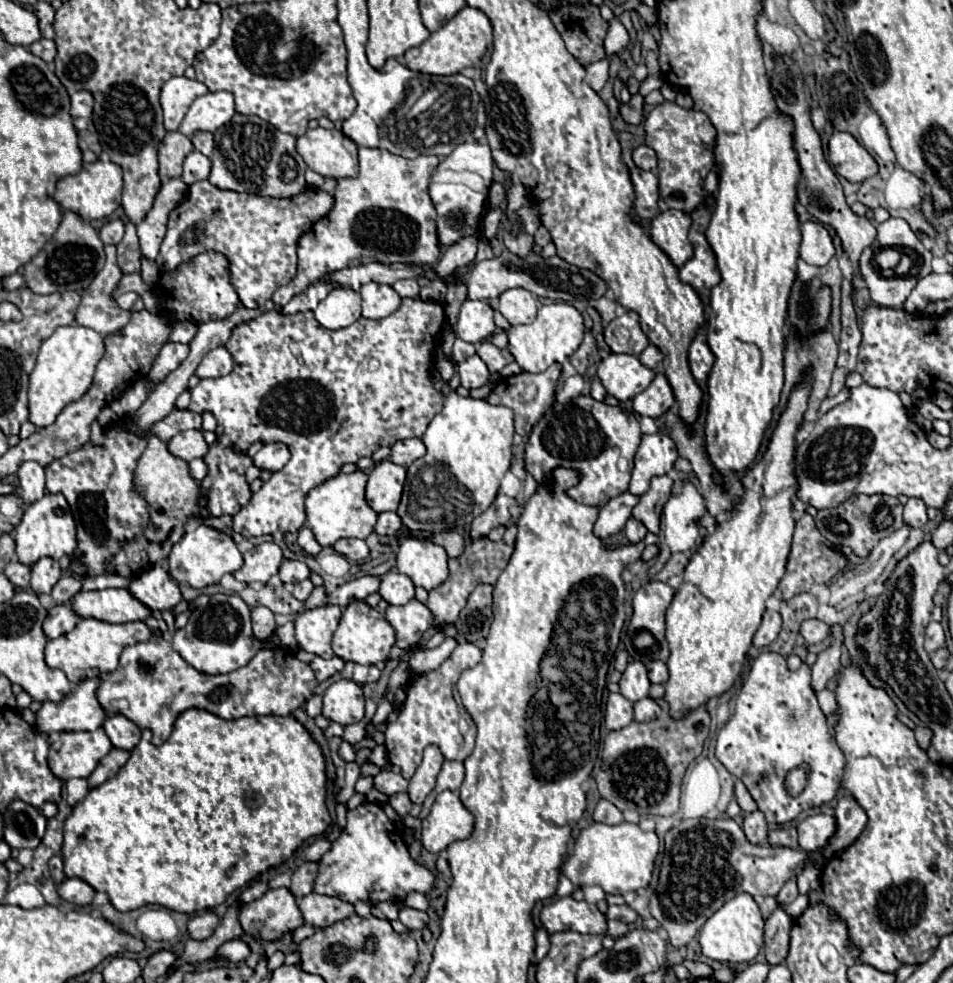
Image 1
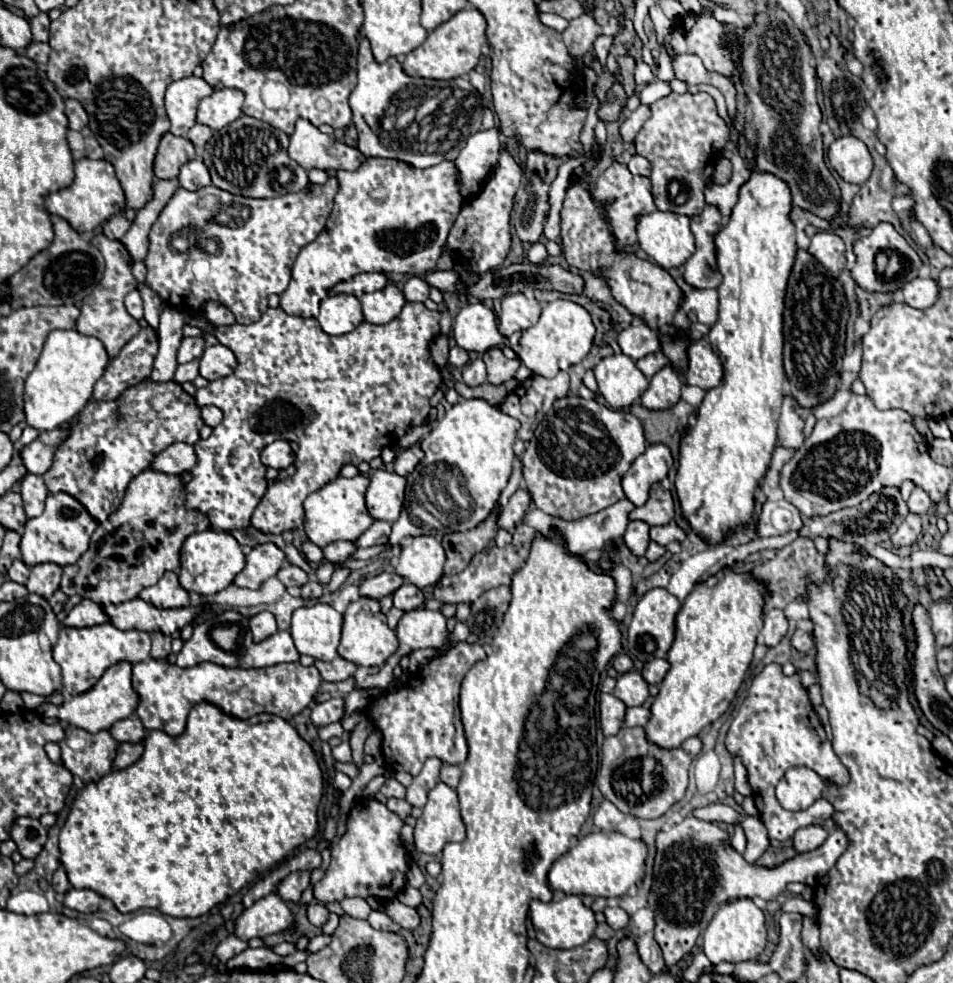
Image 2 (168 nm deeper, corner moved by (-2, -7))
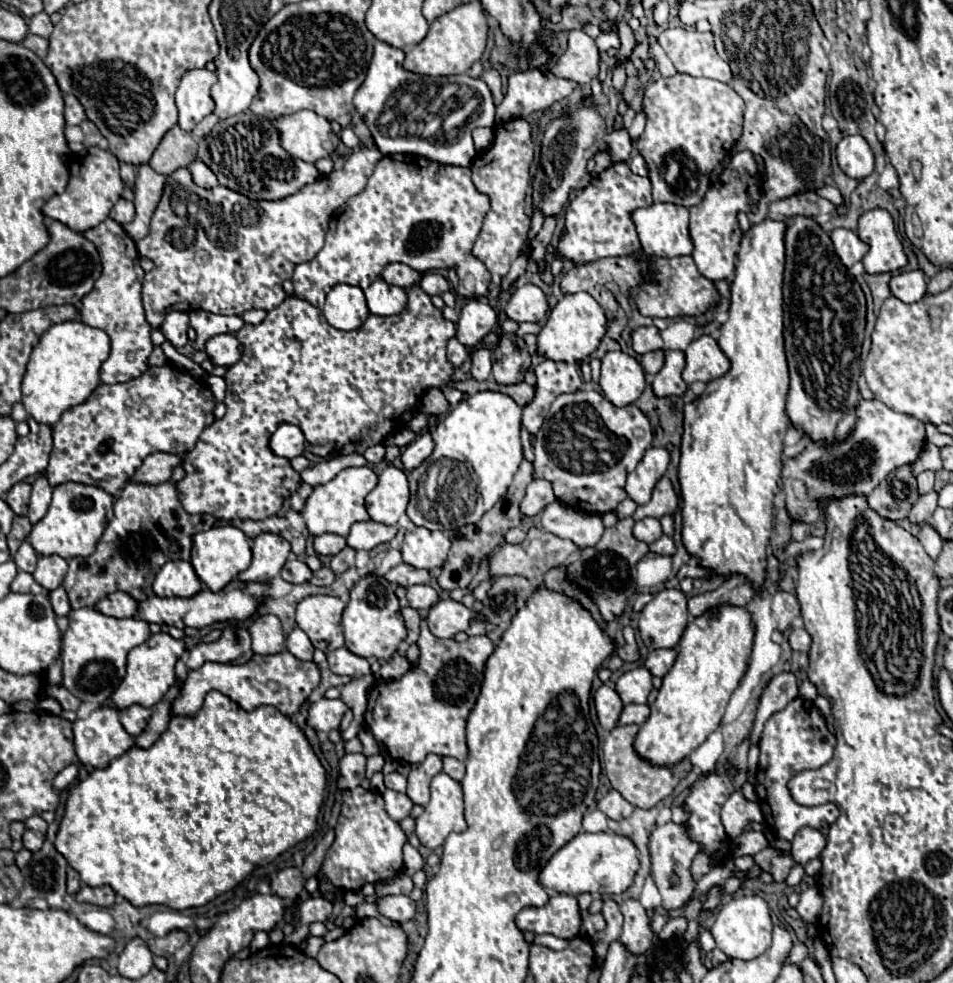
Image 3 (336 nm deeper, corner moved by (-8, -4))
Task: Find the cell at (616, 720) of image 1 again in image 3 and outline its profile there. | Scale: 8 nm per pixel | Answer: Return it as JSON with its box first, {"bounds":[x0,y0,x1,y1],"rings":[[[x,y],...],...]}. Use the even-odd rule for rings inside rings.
{"bounds":[595,685,623,731],"rings":[[[601,685],[595,695],[595,711],[597,711],[597,717],[599,717],[599,725],[607,731],[611,731],[615,725],[617,725],[617,719],[621,715],[621,709],[623,709],[623,703],[617,695],[615,689],[607,687],[607,685]]]}

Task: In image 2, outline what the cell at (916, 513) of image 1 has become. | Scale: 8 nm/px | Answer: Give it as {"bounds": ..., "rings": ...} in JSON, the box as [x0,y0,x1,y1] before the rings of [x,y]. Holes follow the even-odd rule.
{"bounds":[907,488,931,516],"rings":[[[915,488],[913,492],[911,492],[911,496],[909,496],[909,500],[907,500],[907,506],[909,506],[909,512],[913,512],[913,514],[919,514],[919,516],[923,516],[923,514],[927,514],[929,512],[929,508],[931,508],[931,500],[929,500],[929,496],[921,490],[921,488]]]}

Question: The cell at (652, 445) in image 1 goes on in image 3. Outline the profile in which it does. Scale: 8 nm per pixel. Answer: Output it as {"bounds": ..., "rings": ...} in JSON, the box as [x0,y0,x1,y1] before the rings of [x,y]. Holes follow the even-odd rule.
{"bounds":[625,447,669,505],"rings":[[[651,447],[645,453],[645,457],[639,461],[639,465],[635,467],[637,475],[627,475],[627,485],[625,485],[627,495],[637,505],[647,503],[651,499],[651,491],[653,491],[655,483],[667,471],[667,465],[669,465],[669,453],[667,453],[667,449]]]}

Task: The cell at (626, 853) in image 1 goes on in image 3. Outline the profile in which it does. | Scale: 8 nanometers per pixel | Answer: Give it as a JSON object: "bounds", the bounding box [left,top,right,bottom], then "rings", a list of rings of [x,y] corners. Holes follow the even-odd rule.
{"bounds":[537,833,639,895],"rings":[[[577,833],[569,843],[565,843],[539,871],[537,879],[545,889],[555,889],[559,893],[579,895],[579,893],[623,893],[639,869],[637,849],[631,839],[615,833]]]}

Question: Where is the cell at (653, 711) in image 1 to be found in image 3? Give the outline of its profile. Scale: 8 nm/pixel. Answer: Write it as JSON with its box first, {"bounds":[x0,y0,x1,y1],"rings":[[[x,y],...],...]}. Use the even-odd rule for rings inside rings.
{"bounds":[619,705,651,725],"rings":[[[625,705],[621,711],[621,717],[619,717],[619,725],[629,725],[629,723],[643,725],[647,721],[649,713],[651,711],[647,705]]]}

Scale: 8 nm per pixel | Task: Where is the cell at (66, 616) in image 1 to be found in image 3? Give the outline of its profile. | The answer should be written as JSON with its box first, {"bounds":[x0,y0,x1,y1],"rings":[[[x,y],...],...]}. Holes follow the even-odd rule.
{"bounds":[95,591,137,617],"rings":[[[115,591],[107,595],[103,601],[95,605],[101,613],[111,617],[135,617],[137,615],[137,601],[131,599],[125,591]]]}

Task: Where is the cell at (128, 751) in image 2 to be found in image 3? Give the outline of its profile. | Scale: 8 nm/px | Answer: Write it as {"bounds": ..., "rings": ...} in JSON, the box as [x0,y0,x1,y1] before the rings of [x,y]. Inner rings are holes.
{"bounds":[135,699,173,749],"rings":[[[165,699],[159,701],[155,705],[155,711],[153,711],[145,731],[135,739],[135,745],[143,747],[143,749],[151,747],[159,739],[159,735],[167,729],[167,723],[171,721],[171,717],[173,717],[173,713],[171,713],[171,701],[165,701]]]}

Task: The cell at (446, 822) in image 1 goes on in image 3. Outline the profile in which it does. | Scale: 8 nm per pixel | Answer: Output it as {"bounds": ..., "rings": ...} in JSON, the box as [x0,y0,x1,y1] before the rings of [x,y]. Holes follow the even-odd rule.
{"bounds":[415,773,465,849],"rings":[[[447,773],[435,775],[431,781],[431,799],[425,805],[425,813],[415,819],[415,833],[421,845],[435,849],[443,845],[449,833],[465,831],[463,817],[463,793],[461,785]]]}

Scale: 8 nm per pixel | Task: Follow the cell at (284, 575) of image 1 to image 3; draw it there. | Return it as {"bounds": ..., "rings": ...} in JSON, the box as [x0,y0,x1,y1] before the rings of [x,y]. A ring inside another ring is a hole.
{"bounds":[281,559,313,585],"rings":[[[291,559],[281,569],[281,577],[289,583],[295,583],[295,585],[297,583],[307,583],[311,579],[311,575],[313,575],[311,569],[301,559]]]}

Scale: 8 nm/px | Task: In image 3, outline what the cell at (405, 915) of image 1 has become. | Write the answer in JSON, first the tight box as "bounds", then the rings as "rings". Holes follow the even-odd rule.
{"bounds":[377,895,415,923],"rings":[[[389,895],[389,897],[383,897],[379,903],[377,903],[377,909],[383,917],[395,921],[395,923],[403,923],[403,921],[409,921],[413,919],[415,915],[415,901],[409,899],[407,895]]]}

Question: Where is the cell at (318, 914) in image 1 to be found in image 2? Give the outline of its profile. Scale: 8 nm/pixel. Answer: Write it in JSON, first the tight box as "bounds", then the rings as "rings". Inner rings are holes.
{"bounds":[307,902,329,928],"rings":[[[321,902],[309,904],[309,906],[307,906],[307,918],[309,918],[309,922],[311,922],[313,926],[321,928],[321,926],[327,922],[327,918],[329,918],[329,910],[327,910]]]}

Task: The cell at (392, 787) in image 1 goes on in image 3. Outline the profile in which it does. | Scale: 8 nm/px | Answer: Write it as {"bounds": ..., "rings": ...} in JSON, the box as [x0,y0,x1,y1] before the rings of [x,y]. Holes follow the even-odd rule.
{"bounds":[385,771,407,793],"rings":[[[397,771],[395,773],[389,773],[389,775],[385,775],[385,787],[403,793],[405,787],[407,787],[407,779],[401,773],[397,773]]]}

